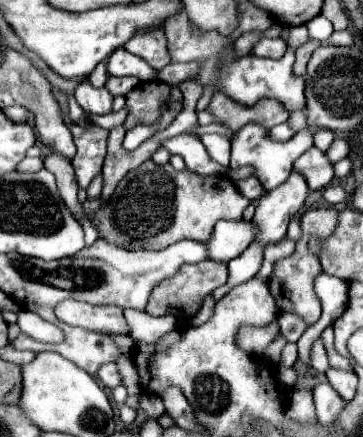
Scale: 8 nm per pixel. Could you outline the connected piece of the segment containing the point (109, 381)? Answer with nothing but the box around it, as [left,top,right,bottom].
[98,364,123,388]

